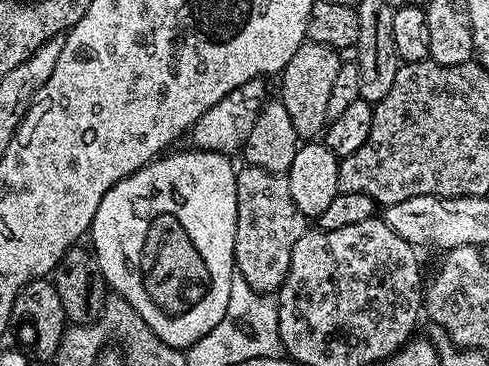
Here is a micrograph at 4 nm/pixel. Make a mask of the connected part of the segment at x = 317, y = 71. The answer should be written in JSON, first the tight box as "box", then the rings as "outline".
{"box":[280,42,344,142],"outline":[[[304,42],[292,58],[288,58],[288,66],[284,66],[280,73],[282,93],[280,99],[284,110],[292,118],[292,126],[296,126],[299,141],[310,142],[323,135],[328,123],[328,101],[332,85],[340,66],[344,63],[343,57],[335,49],[319,44]]]}

